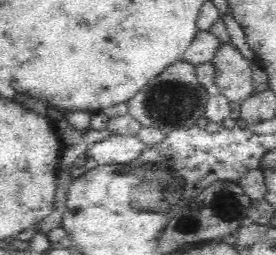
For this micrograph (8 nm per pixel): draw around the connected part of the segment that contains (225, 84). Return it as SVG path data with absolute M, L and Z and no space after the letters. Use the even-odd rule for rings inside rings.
M221 42L210 62L214 66L215 88L232 104L240 104L255 94L249 61L231 42Z

